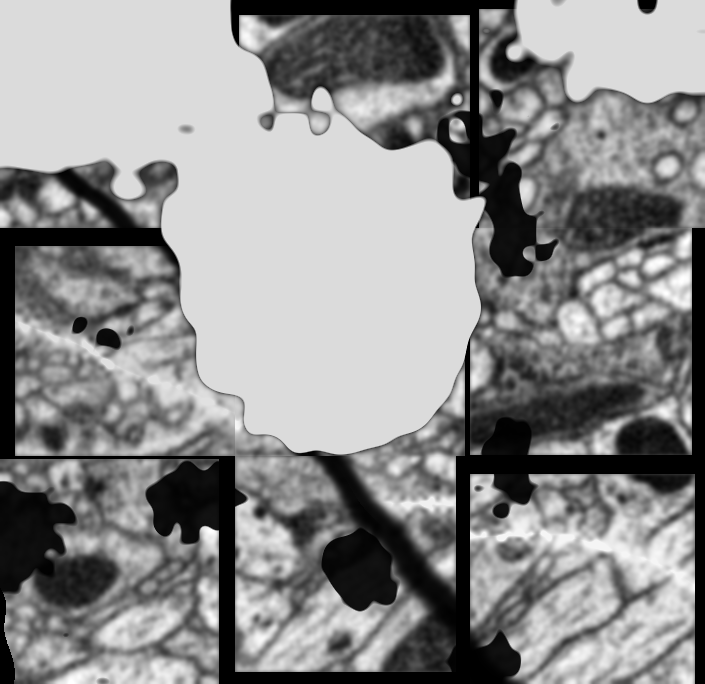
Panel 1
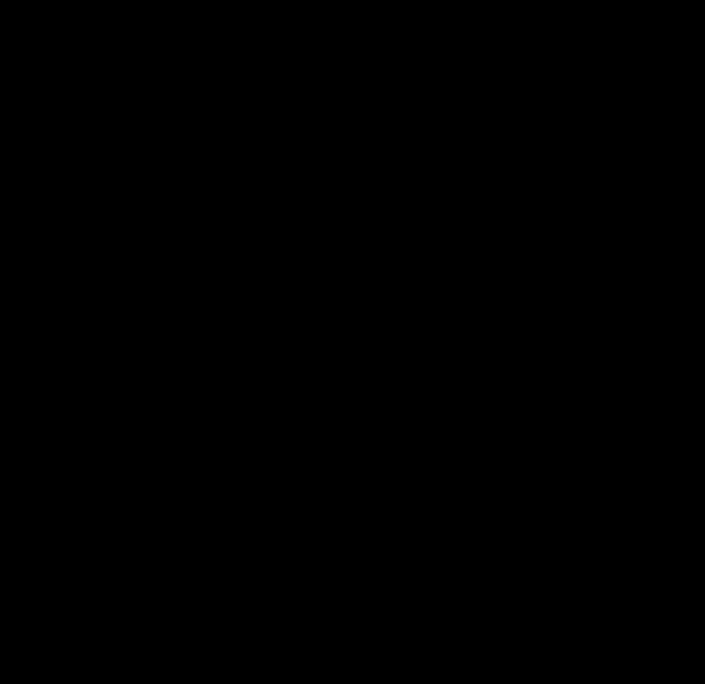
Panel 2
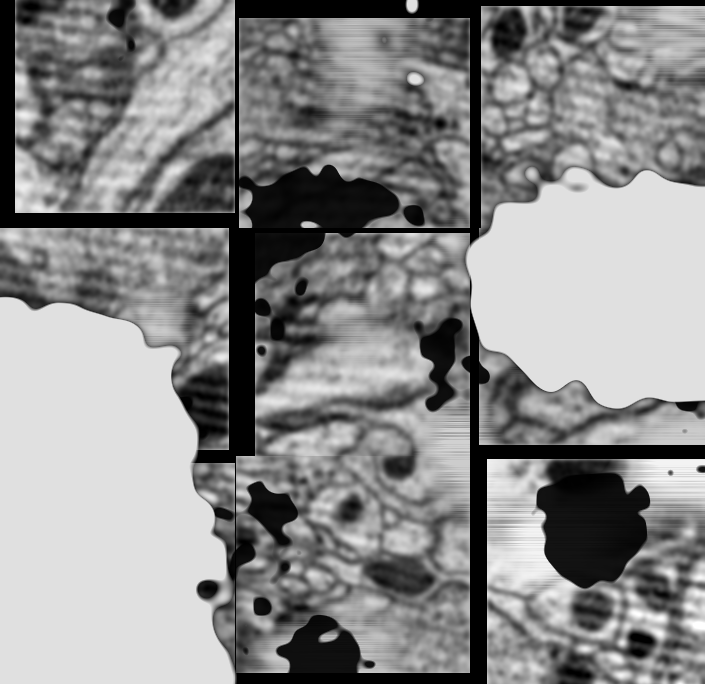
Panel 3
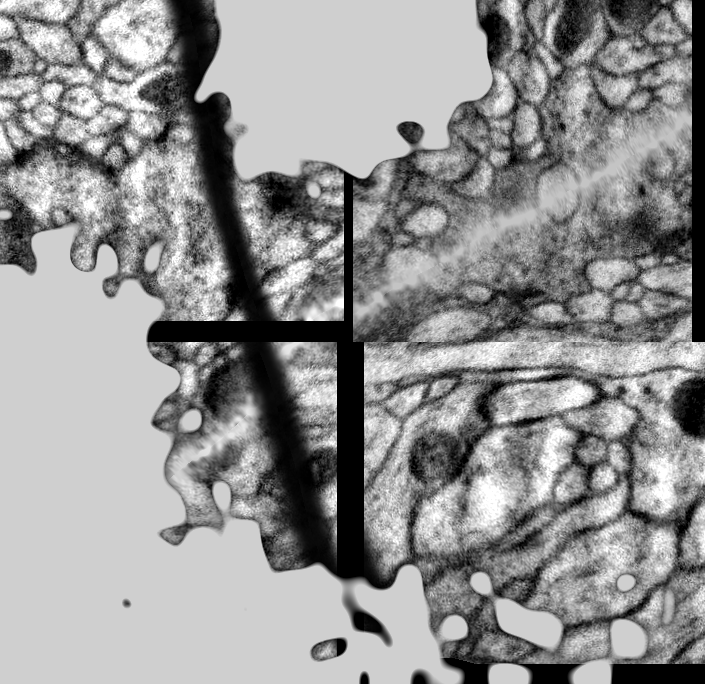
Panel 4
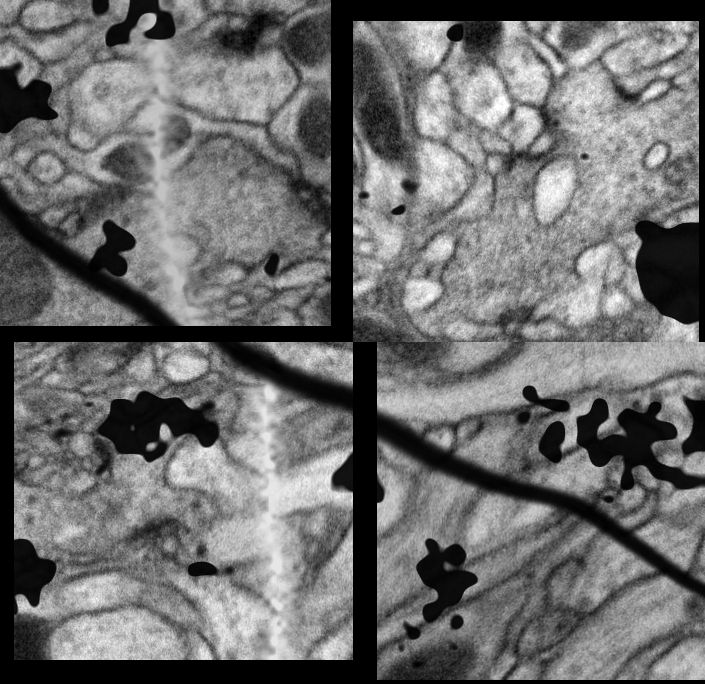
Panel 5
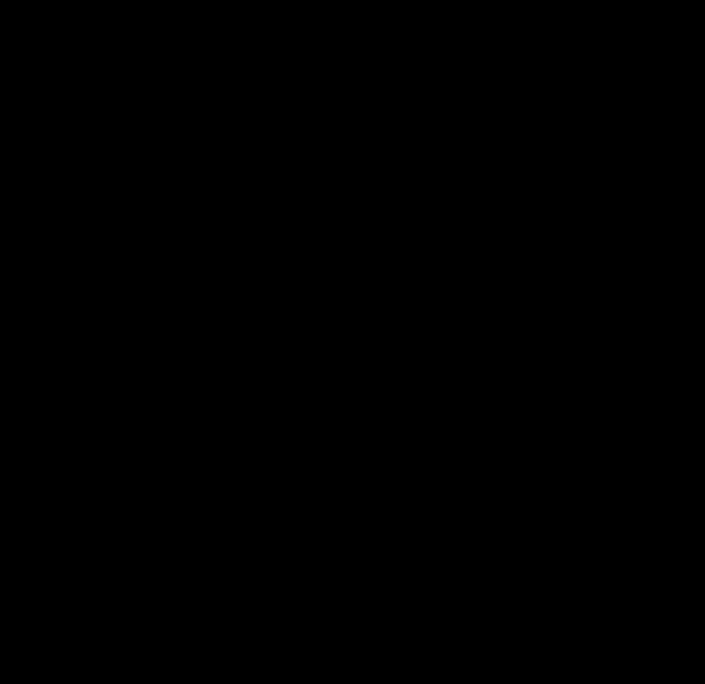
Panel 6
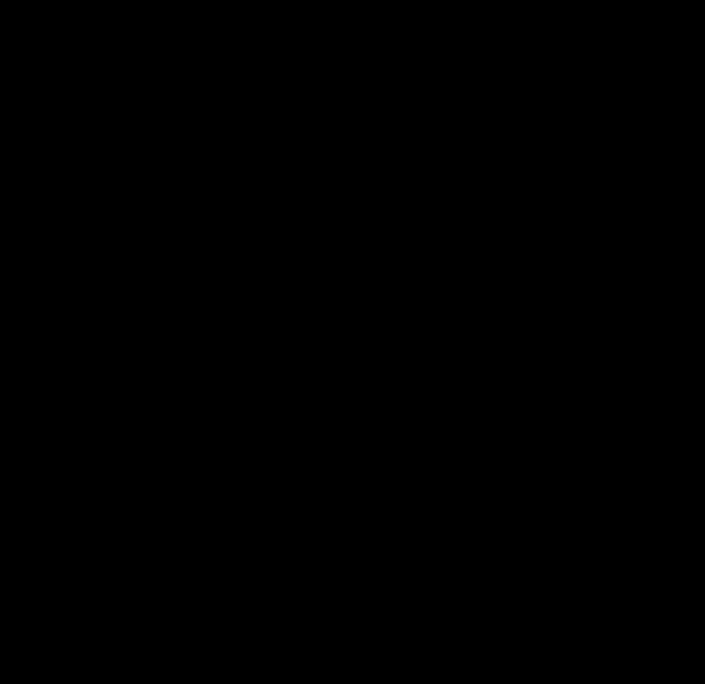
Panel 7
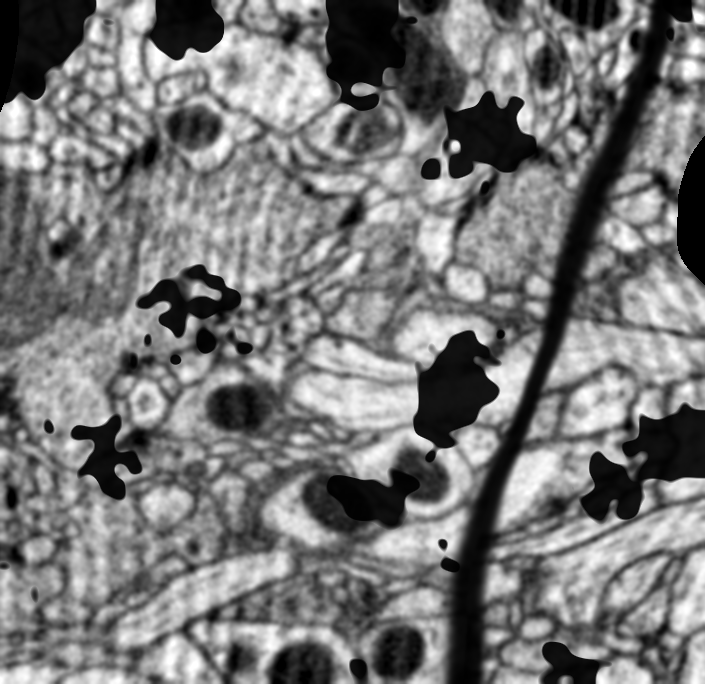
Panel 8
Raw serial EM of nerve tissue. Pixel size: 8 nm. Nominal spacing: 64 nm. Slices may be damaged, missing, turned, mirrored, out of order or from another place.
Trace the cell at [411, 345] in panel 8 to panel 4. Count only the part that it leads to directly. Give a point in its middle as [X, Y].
[449, 328]

